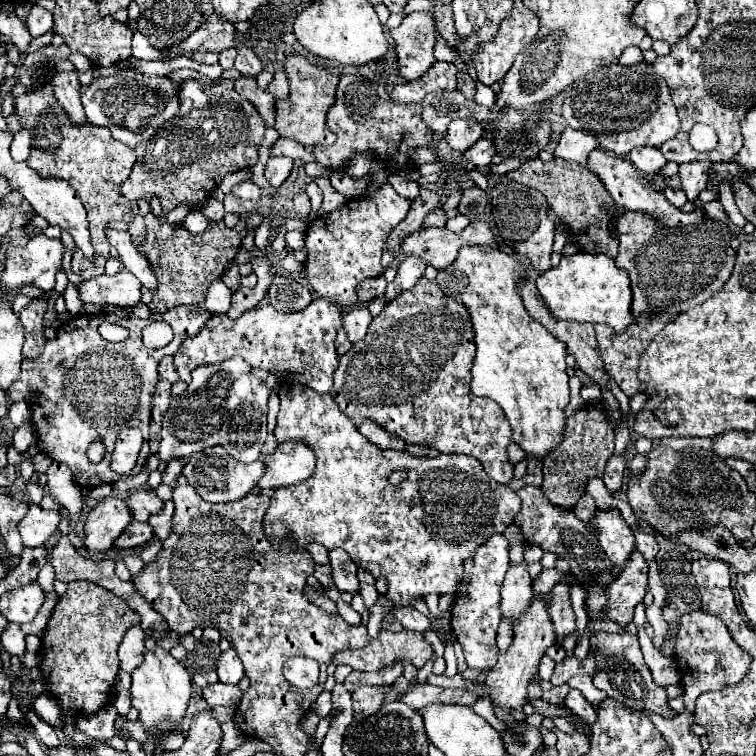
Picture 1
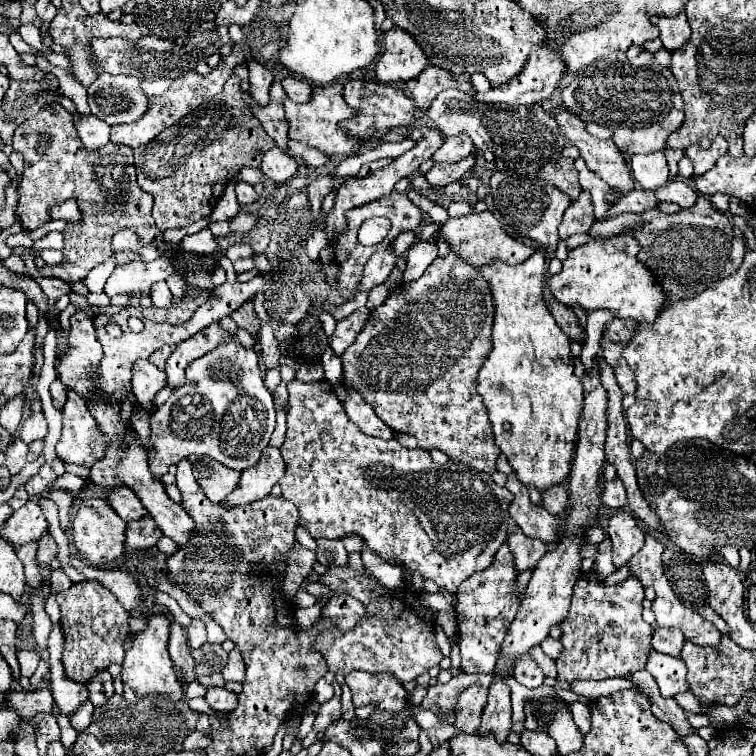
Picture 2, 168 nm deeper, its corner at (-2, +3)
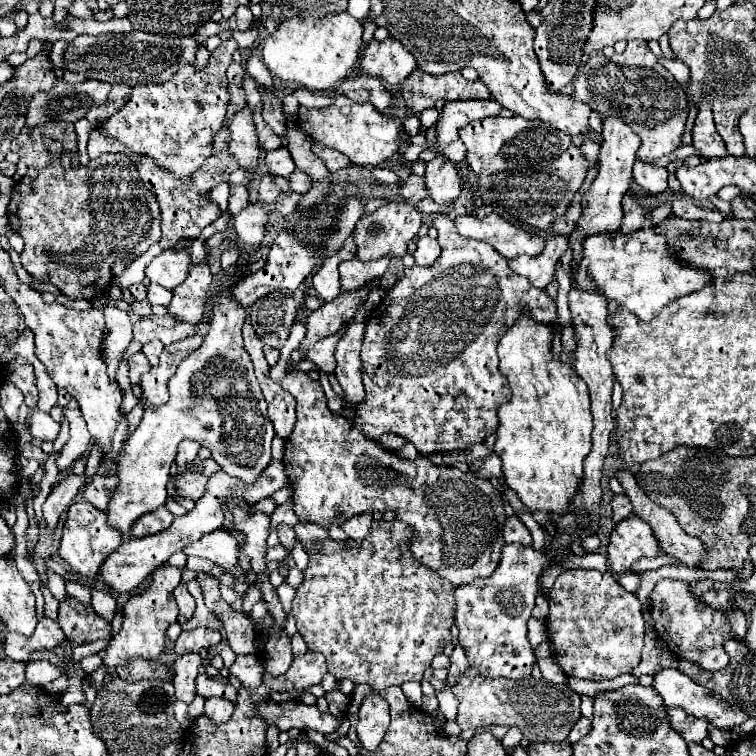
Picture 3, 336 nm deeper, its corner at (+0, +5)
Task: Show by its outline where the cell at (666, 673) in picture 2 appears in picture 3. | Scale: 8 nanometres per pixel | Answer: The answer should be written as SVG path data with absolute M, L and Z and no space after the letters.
M662 669L660 673L656 673L654 675L654 689L662 695L666 707L680 707L680 709L684 709L688 715L692 715L696 719L708 719L708 723L712 723L714 727L718 727L722 731L730 731L730 729L738 727L742 721L748 719L744 711L736 709L734 705L724 703L712 691L708 691L702 685L694 683L688 675L680 673L678 669Z

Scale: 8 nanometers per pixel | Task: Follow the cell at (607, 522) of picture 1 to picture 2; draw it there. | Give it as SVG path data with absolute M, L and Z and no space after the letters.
M616 511L608 521L608 537L612 539L614 565L622 567L644 545L644 531L636 525L636 519L626 511Z

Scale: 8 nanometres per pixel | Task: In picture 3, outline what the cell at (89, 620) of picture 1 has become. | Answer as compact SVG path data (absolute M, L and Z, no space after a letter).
M68 597L60 603L56 621L72 645L82 645L100 637L110 637L110 623L98 617L90 605L82 605L74 597Z

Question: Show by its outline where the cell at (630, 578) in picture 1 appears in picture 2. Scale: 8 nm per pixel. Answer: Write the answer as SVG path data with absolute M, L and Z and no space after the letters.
M592 570L580 577L574 585L572 605L566 619L560 623L564 635L564 651L556 659L558 681L570 683L574 679L608 679L608 677L626 677L632 671L638 671L646 665L652 627L642 621L642 601L644 587L640 579L628 579L604 586Z

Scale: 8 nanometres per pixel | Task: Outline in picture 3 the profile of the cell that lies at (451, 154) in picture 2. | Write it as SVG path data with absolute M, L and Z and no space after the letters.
M442 155L426 163L424 185L428 189L428 197L438 205L458 199L460 189L462 189L454 163L450 163Z

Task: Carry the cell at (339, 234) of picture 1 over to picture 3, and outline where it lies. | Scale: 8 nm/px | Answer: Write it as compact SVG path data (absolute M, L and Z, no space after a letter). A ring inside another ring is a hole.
M392 201L380 209L376 209L372 215L362 217L356 223L356 245L358 245L358 259L360 261L376 261L380 257L386 257L386 253L392 253L392 257L404 257L406 255L406 245L410 239L416 237L422 215L414 205L408 205L408 201ZM370 229L376 229L376 235L370 235Z

